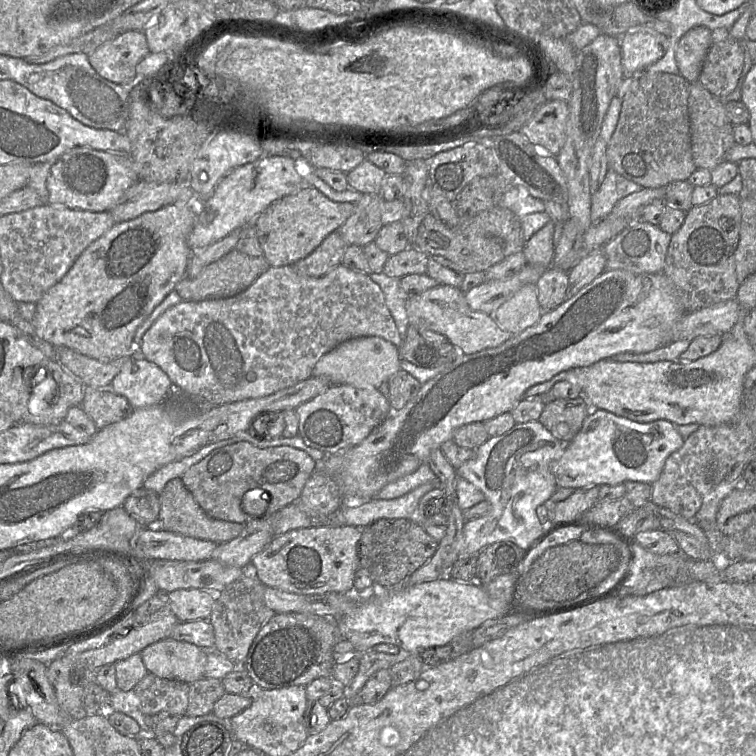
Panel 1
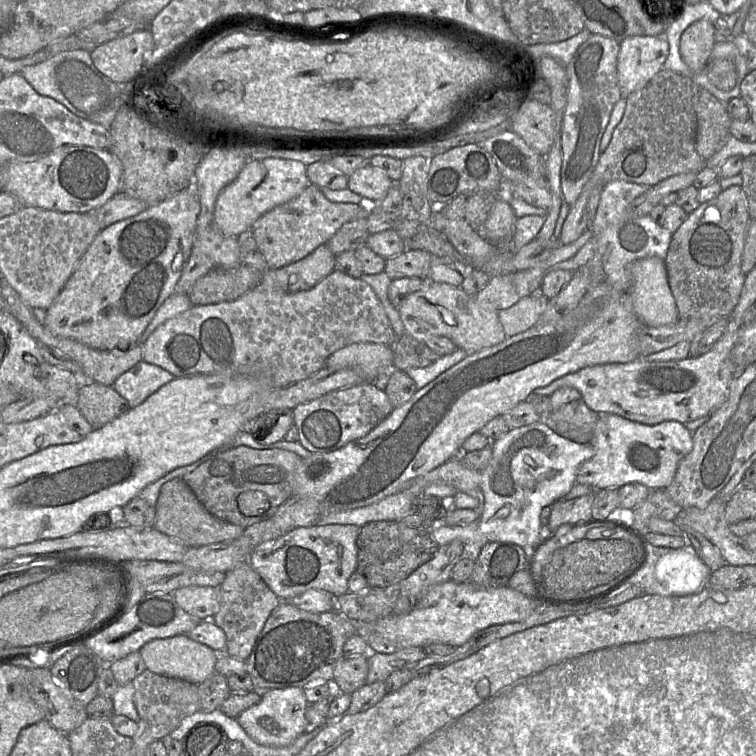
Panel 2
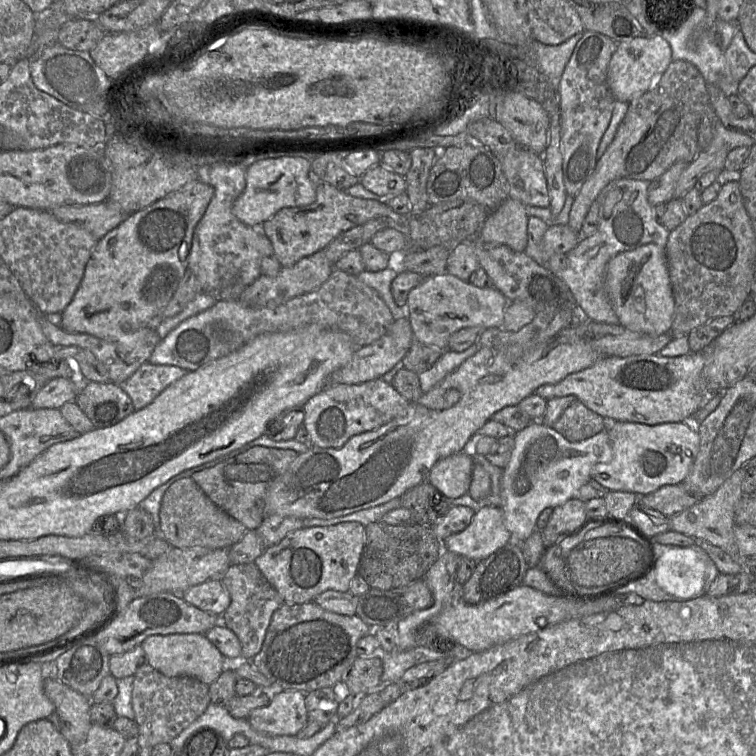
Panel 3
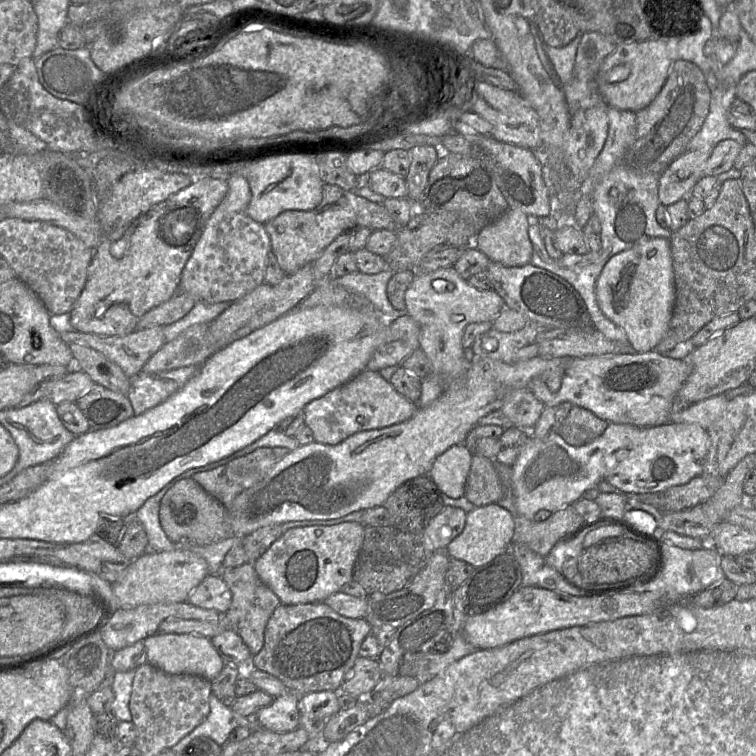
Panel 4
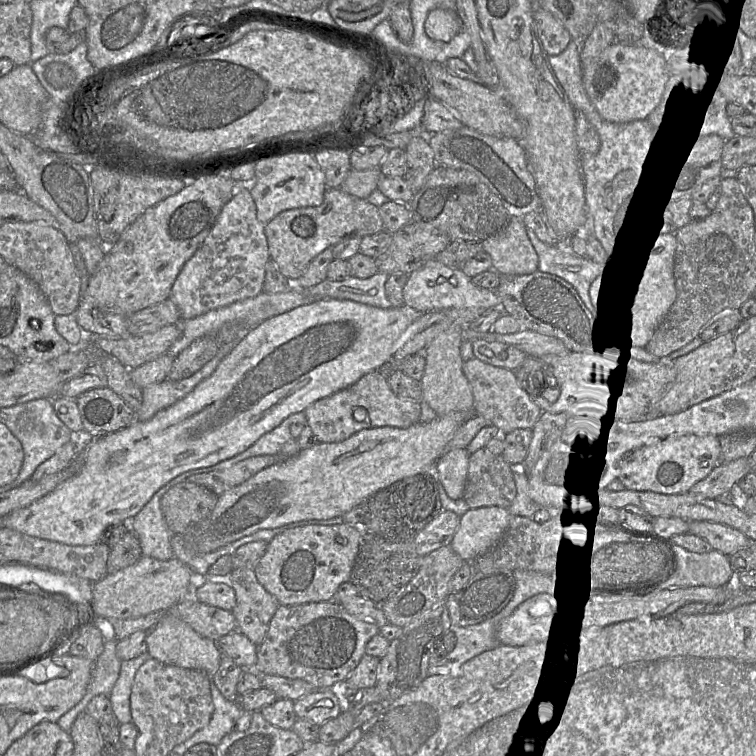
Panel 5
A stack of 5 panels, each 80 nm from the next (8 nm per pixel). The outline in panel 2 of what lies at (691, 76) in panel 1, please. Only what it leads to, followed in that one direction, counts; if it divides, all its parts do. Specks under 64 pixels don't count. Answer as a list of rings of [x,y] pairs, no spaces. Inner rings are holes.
[[[708,20],[696,21],[683,32],[680,54],[692,74],[705,69],[715,43],[715,28]]]

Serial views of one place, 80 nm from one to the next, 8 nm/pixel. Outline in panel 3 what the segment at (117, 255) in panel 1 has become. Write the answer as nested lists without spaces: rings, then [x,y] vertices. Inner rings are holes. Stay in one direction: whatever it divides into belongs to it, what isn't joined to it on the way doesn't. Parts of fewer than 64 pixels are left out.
[[[195,180],[151,205],[128,215],[99,239],[86,263],[82,281],[68,306],[61,313],[60,327],[68,333],[83,333],[100,339],[118,341],[144,328],[156,328],[160,314],[172,298],[187,269],[195,227],[203,217],[214,188]]]

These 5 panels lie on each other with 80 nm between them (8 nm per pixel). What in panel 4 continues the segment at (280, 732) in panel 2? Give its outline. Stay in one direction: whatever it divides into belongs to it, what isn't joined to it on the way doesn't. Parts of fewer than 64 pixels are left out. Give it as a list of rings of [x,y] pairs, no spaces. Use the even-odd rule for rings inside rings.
[[[289,692],[273,699],[272,703],[261,708],[254,716],[257,724],[273,732],[290,732],[299,727],[300,711],[298,695]]]

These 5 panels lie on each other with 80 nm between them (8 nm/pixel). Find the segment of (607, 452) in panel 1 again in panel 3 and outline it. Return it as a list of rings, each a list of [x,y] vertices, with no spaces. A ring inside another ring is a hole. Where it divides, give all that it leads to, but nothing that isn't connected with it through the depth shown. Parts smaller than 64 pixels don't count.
[[[604,418],[612,447],[612,459],[593,466],[591,479],[610,491],[648,494],[665,485],[683,482],[700,448],[699,432],[685,422],[647,425]]]

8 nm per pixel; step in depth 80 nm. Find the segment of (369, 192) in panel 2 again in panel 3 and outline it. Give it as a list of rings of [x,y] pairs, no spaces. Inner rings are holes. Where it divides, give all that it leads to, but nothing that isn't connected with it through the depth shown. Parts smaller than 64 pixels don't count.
[[[378,164],[368,169],[359,179],[359,182],[370,192],[382,199],[406,192],[405,177],[400,176]]]

